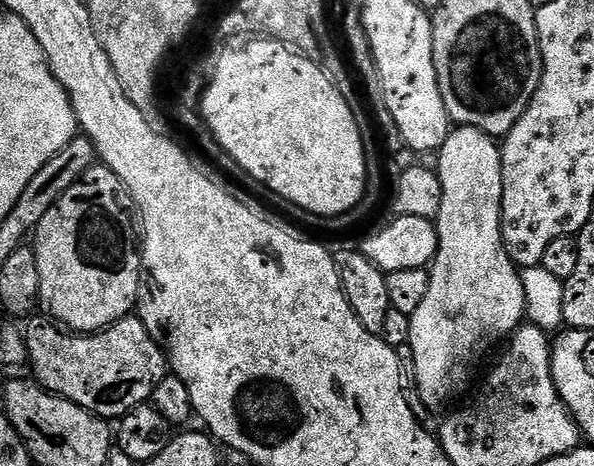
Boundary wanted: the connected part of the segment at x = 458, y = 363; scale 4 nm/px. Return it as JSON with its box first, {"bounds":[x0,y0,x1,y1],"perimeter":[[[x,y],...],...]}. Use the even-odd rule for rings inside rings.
{"bounds":[407,126,526,407],"perimeter":[[[457,126],[440,146],[439,153],[442,209],[434,220],[438,233],[438,253],[430,264],[430,293],[426,293],[422,306],[411,315],[407,345],[407,350],[412,351],[412,367],[416,370],[420,399],[428,407],[442,406],[455,393],[464,374],[491,347],[499,348],[526,319],[526,293],[522,289],[520,271],[506,253],[502,241],[502,157],[497,140],[485,131]]]}

